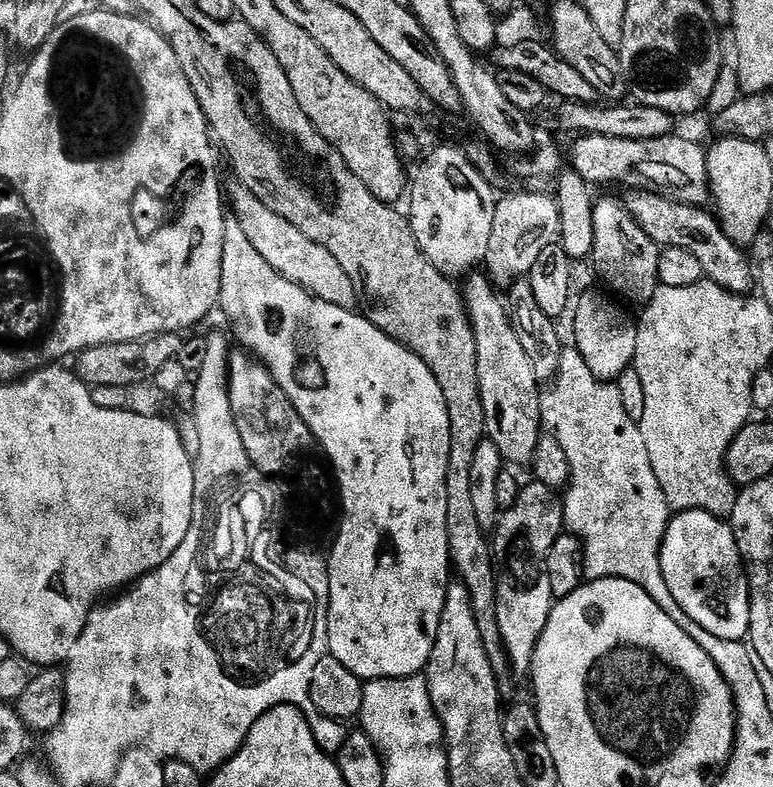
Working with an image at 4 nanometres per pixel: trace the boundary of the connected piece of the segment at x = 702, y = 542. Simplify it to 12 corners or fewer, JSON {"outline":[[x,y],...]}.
{"outline":[[697,511],[671,599],[711,639],[744,642],[752,588],[728,522]]}

